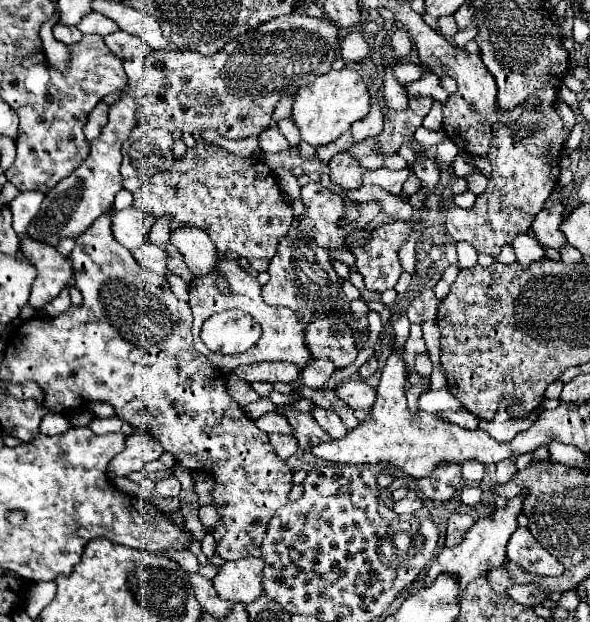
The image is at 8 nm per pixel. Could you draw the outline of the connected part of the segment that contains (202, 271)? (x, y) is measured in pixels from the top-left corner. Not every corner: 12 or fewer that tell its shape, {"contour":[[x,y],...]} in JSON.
{"contour":[[178,227],[170,243],[196,277],[218,259],[212,239],[198,227]]}

